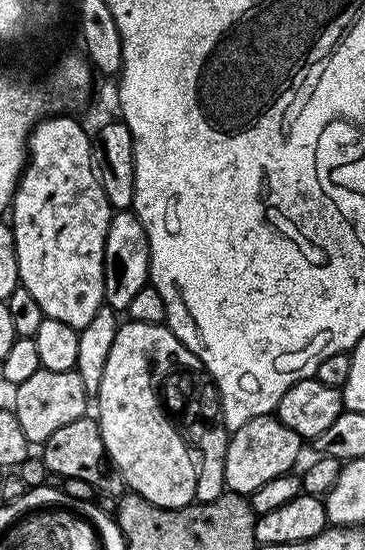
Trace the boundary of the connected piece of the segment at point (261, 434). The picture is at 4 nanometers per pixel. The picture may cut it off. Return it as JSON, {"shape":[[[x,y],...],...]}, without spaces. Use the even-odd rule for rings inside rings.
{"shape":[[[277,416],[257,417],[244,423],[244,427],[233,430],[230,435],[224,463],[227,490],[249,495],[264,487],[268,479],[276,479],[280,475],[290,473],[302,453],[302,445],[303,438],[298,437],[296,431],[284,427],[284,423],[278,420]]]}

